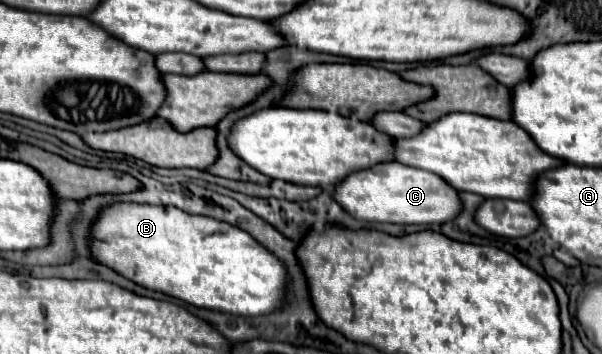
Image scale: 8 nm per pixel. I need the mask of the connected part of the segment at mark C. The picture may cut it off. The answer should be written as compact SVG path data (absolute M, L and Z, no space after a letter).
M381 162L373 168L357 170L333 188L333 200L353 218L365 222L391 224L441 224L455 218L461 210L457 190L445 184L439 176L403 166L399 162Z

